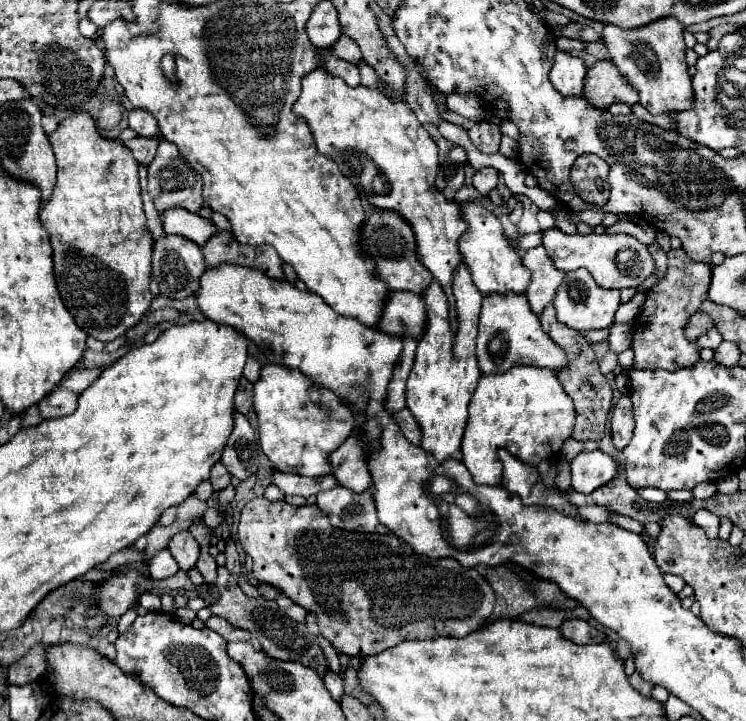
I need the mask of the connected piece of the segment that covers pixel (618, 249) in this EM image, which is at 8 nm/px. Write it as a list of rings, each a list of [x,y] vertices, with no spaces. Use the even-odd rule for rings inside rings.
[[[557,228],[543,230],[541,246],[547,250],[557,270],[569,272],[577,268],[587,268],[595,282],[603,288],[639,288],[645,278],[655,272],[655,262],[645,244],[627,234],[563,234]]]

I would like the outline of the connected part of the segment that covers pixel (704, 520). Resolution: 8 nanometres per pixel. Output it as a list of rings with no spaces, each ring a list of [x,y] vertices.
[[[697,510],[693,514],[693,524],[705,530],[707,538],[717,538],[719,536],[719,518],[707,510]]]

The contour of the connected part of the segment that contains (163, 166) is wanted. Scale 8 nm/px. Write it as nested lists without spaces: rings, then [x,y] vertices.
[[[161,140],[159,148],[157,148],[157,156],[155,156],[153,164],[149,166],[149,196],[153,198],[159,214],[163,214],[163,210],[173,208],[173,206],[187,208],[189,212],[199,212],[203,206],[201,188],[203,188],[201,176],[183,160],[177,146],[167,140]]]

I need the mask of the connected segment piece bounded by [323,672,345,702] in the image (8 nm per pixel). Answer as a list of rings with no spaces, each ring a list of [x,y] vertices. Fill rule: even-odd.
[[[327,672],[327,674],[323,676],[323,680],[325,680],[325,686],[327,686],[327,690],[331,692],[331,696],[339,702],[339,700],[345,696],[345,692],[343,692],[343,680],[341,680],[339,676],[331,674],[331,672]]]

